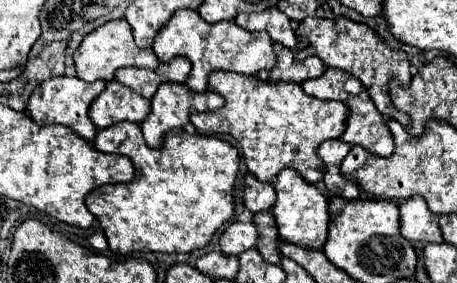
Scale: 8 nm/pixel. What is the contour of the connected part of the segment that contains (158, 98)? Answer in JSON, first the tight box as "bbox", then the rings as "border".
{"bbox":[141,82,213,148],"border":[[[165,82],[151,98],[149,120],[141,124],[145,142],[153,148],[161,148],[165,134],[175,128],[185,128],[194,112],[213,111],[207,106],[207,90],[196,93],[185,84]]]}

